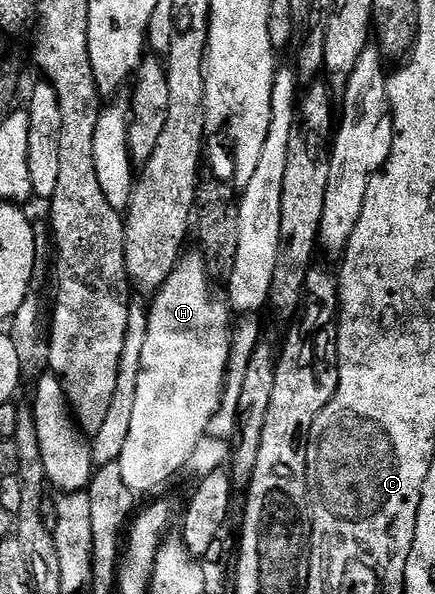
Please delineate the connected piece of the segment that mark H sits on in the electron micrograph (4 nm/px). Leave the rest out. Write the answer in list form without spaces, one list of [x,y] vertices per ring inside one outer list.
[[[185,251],[181,255],[180,263],[170,274],[160,291],[155,293],[153,304],[150,304],[148,314],[148,329],[146,330],[146,346],[142,349],[142,366],[138,370],[138,394],[134,394],[134,406],[130,414],[130,434],[126,434],[126,446],[122,446],[119,464],[122,468],[122,480],[129,487],[129,490],[135,494],[141,492],[152,492],[155,488],[160,488],[175,472],[183,473],[188,467],[188,459],[194,453],[194,448],[198,442],[207,436],[207,426],[210,425],[214,414],[217,414],[220,403],[223,402],[224,384],[227,378],[228,363],[230,362],[232,336],[234,329],[233,313],[229,305],[223,299],[216,300],[212,293],[214,281],[208,274],[208,268],[204,265],[204,257],[199,251]]]

